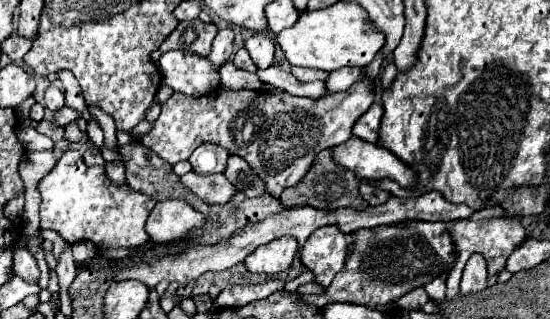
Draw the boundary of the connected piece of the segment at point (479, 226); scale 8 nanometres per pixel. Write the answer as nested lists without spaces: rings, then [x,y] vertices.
[[[495,217],[493,219],[481,219],[481,221],[469,221],[469,219],[463,219],[459,223],[449,223],[449,233],[451,233],[451,239],[459,251],[459,257],[457,257],[457,263],[455,267],[451,269],[449,277],[446,280],[446,298],[452,299],[459,293],[459,285],[462,277],[462,271],[465,267],[465,261],[473,255],[473,253],[479,253],[485,257],[487,261],[488,278],[487,284],[492,287],[497,282],[497,275],[499,271],[505,269],[505,263],[507,263],[507,257],[527,239],[525,237],[525,229],[523,225],[519,223],[519,219],[501,219],[497,221]]]

